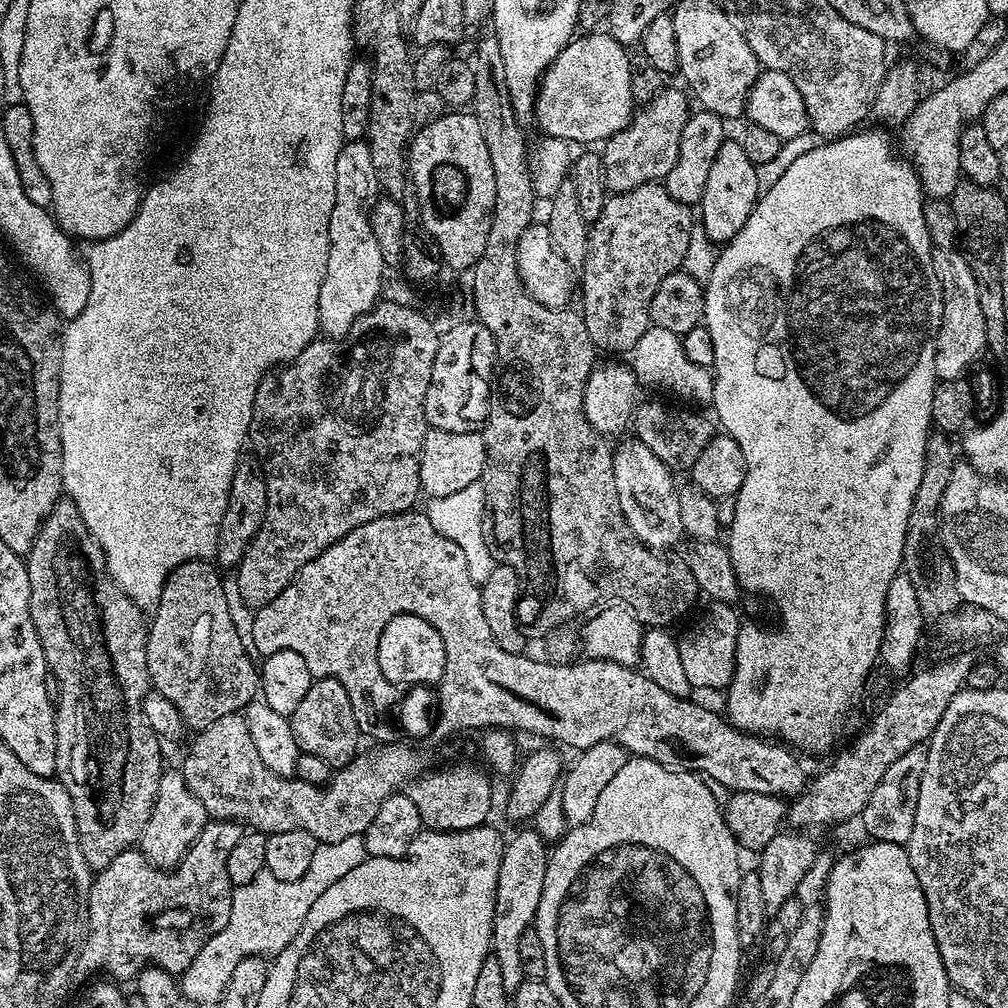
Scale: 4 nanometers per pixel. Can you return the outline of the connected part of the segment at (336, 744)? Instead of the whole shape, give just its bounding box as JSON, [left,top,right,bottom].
[290,678,362,769]

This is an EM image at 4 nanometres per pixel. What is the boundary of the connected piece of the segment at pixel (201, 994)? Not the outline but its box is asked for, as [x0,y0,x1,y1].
[178,836,366,1005]

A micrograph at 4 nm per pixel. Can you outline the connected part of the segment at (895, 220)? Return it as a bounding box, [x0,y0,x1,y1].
[703,130,944,753]

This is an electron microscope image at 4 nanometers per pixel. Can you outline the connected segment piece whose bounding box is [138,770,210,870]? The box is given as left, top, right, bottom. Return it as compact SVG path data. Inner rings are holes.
M165 771L158 782L158 794L154 806L150 810L150 818L146 818L146 826L142 826L142 834L138 841L138 850L154 867L171 870L180 863L180 859L190 850L190 846L202 834L210 817L206 806L190 794L184 781L183 771Z

